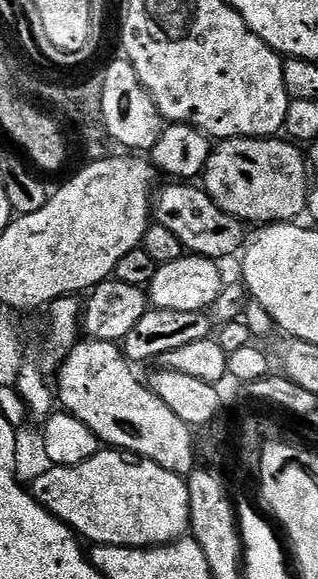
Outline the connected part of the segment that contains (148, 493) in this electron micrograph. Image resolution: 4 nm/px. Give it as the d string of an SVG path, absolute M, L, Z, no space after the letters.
M100 450L96 456L80 464L51 466L48 469L48 472L41 473L32 484L29 484L31 496L46 512L52 512L62 524L69 525L84 541L92 540L90 542L92 545L112 544L113 546L125 546L126 548L156 548L158 544L171 544L180 539L191 527L191 507L189 506L189 490L187 489L186 479L178 476L175 472L157 466L157 462L146 460L143 456L136 456L133 452L122 450Z

